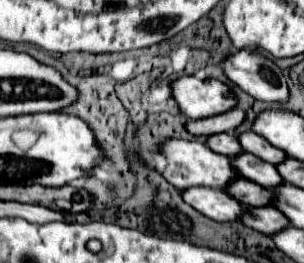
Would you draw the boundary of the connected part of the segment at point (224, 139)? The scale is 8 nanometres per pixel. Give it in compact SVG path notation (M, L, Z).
M230 132L230 134L214 134L208 136L208 146L218 152L218 154L226 154L226 156L238 156L238 152L242 154L242 146L238 142L238 138Z

